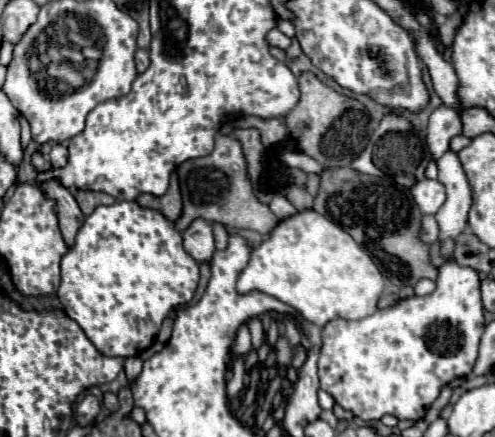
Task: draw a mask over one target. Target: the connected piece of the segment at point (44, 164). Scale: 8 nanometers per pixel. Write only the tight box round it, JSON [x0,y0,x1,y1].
[32,151,52,173]

